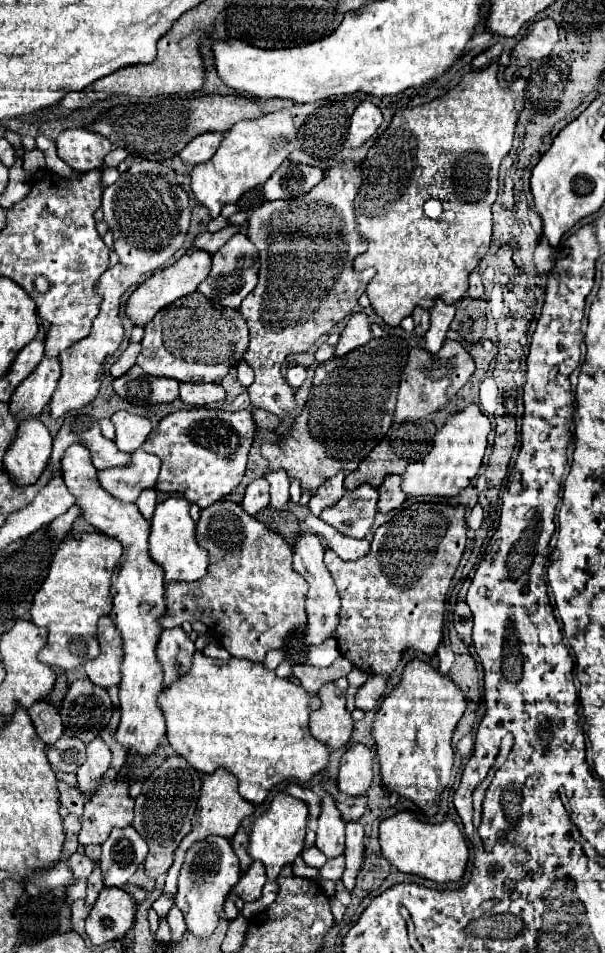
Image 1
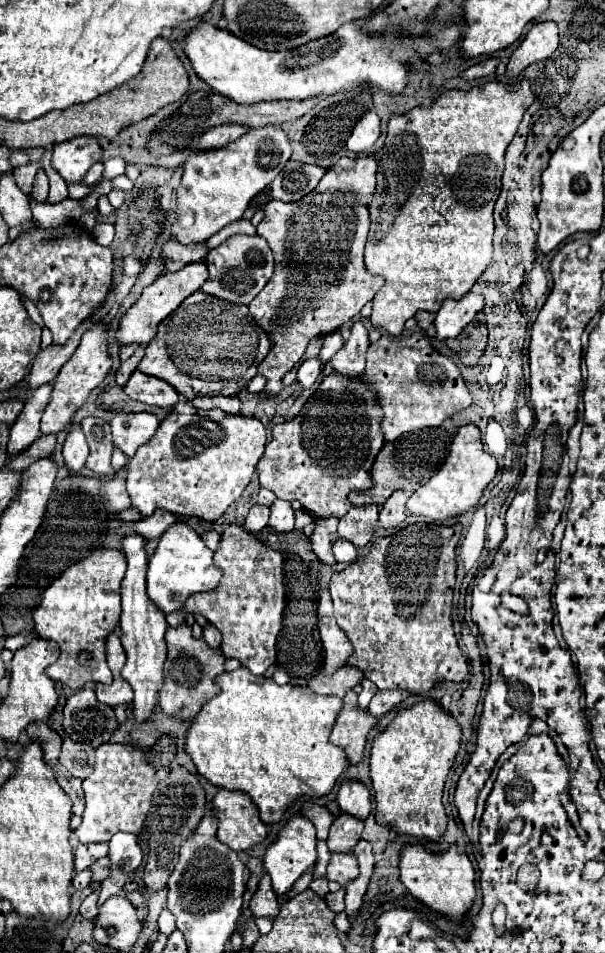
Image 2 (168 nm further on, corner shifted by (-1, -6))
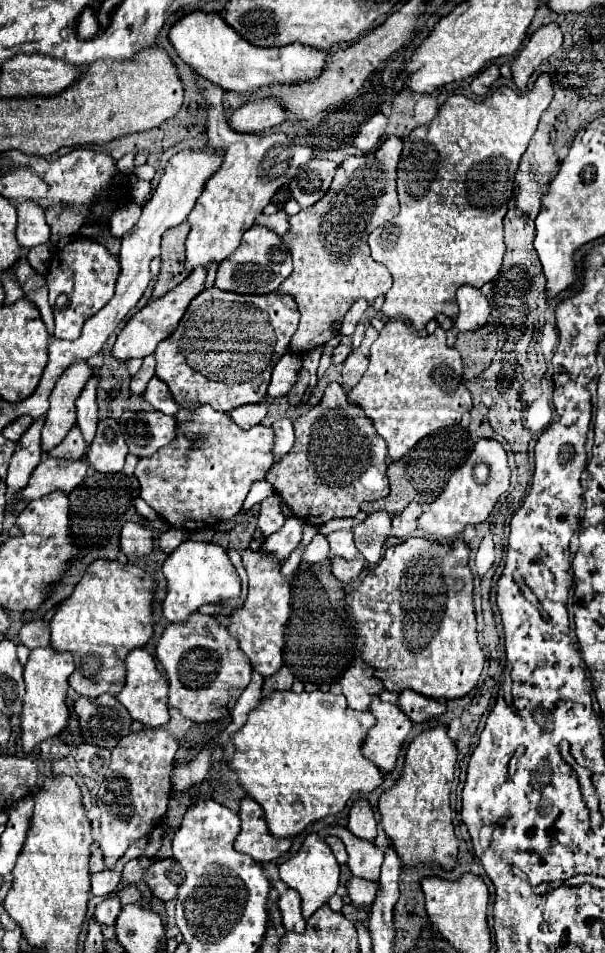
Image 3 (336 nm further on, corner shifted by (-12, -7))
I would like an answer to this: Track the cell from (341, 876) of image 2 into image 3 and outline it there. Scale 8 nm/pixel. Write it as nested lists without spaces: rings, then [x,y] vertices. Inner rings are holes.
[[[351,877],[347,889],[349,889],[351,905],[369,913],[371,905],[375,903],[375,897],[377,897],[377,885],[373,885],[371,881],[359,879],[359,877]]]

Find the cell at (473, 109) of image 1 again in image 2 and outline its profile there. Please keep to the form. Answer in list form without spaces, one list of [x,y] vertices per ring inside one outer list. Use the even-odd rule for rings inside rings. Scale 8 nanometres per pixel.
[[[492,80],[470,90],[448,90],[430,108],[412,108],[408,114],[390,116],[388,134],[378,160],[376,192],[368,204],[370,234],[364,252],[366,270],[380,274],[386,282],[374,296],[372,324],[398,336],[404,322],[418,310],[438,312],[442,300],[470,292],[480,274],[492,260],[494,204],[500,196],[500,178],[504,170],[504,152],[516,136],[518,124],[534,102],[528,80],[522,80],[516,92]]]

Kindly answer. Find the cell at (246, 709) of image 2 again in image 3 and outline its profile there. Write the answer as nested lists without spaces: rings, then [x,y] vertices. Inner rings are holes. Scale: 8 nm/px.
[[[275,691],[269,699],[259,701],[257,709],[251,711],[249,721],[231,739],[235,743],[235,755],[229,767],[237,773],[243,789],[255,799],[253,801],[247,797],[241,801],[241,833],[237,835],[235,849],[259,863],[273,861],[291,849],[291,837],[303,833],[307,825],[327,815],[337,815],[357,793],[371,793],[377,789],[383,783],[385,773],[361,753],[361,745],[375,723],[377,719],[369,711],[353,711],[345,695],[333,695],[325,691]]]

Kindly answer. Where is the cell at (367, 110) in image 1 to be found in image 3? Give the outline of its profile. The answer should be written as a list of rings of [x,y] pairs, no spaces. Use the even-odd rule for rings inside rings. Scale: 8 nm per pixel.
[[[377,113],[373,115],[367,123],[361,125],[361,129],[357,131],[355,135],[355,147],[369,153],[381,139],[381,135],[385,133],[385,127],[387,127],[387,117],[383,113]]]

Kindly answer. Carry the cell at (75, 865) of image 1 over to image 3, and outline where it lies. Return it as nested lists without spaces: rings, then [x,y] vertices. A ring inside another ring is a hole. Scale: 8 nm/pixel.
[[[159,859],[149,867],[141,867],[138,860],[130,860],[121,873],[122,879],[131,884],[147,883],[151,893],[161,901],[177,897],[179,885],[185,881],[185,871],[175,859]]]

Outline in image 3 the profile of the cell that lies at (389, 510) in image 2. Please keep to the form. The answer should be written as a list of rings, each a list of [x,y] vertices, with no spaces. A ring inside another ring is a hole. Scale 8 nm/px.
[[[409,503],[403,513],[393,517],[393,535],[403,539],[409,537],[417,529],[417,519],[421,515],[421,505],[419,503]]]

